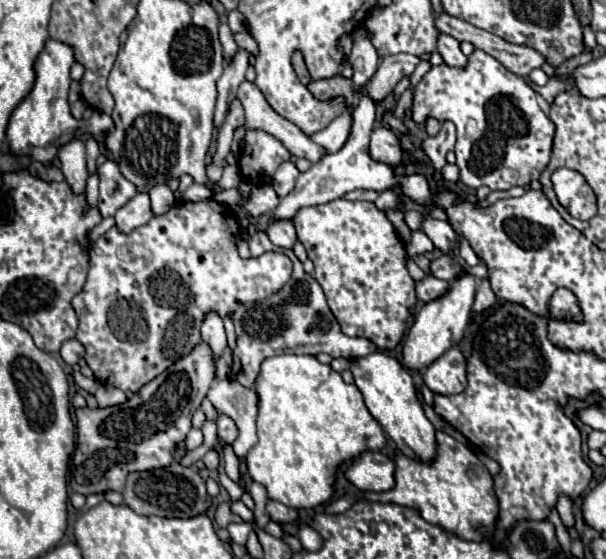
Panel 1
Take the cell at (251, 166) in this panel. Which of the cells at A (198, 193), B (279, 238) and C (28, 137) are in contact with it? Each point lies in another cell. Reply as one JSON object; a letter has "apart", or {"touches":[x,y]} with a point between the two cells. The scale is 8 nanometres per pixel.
{"A":"apart","B":"apart","C":"apart"}

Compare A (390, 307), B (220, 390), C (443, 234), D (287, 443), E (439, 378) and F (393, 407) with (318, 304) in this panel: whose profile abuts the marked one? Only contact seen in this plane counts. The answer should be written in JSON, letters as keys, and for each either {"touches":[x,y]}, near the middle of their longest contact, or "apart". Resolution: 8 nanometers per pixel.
{"A":{"touches":[337,320]},"B":{"touches":[240,384]},"C":"apart","D":{"touches":[258,370]},"E":"apart","F":{"touches":[363,356]}}

